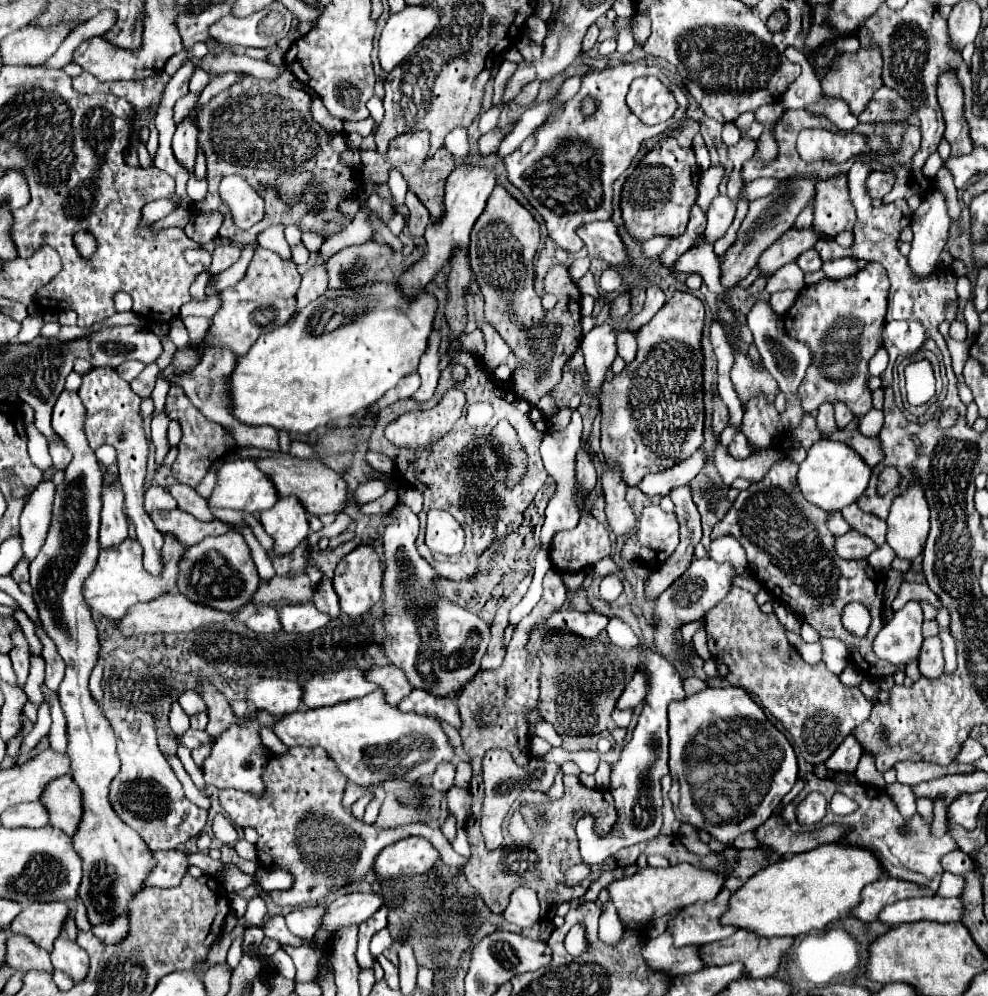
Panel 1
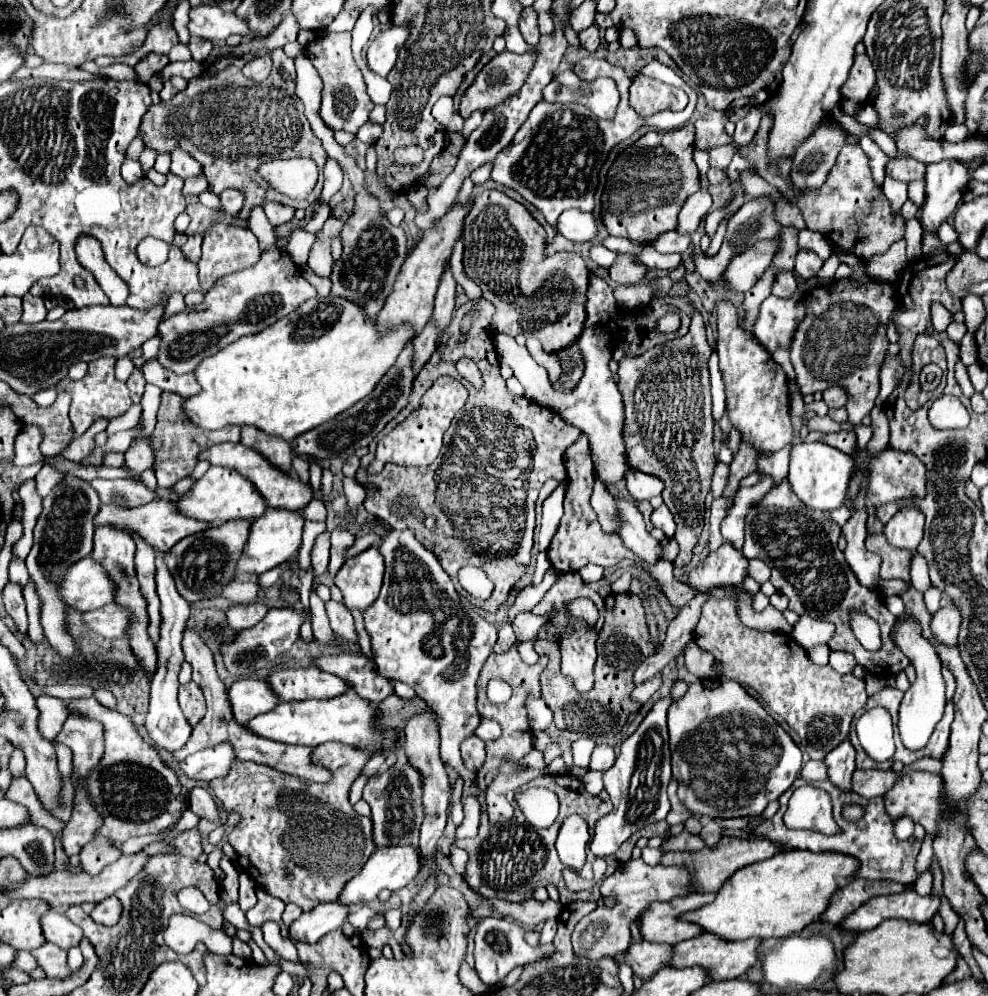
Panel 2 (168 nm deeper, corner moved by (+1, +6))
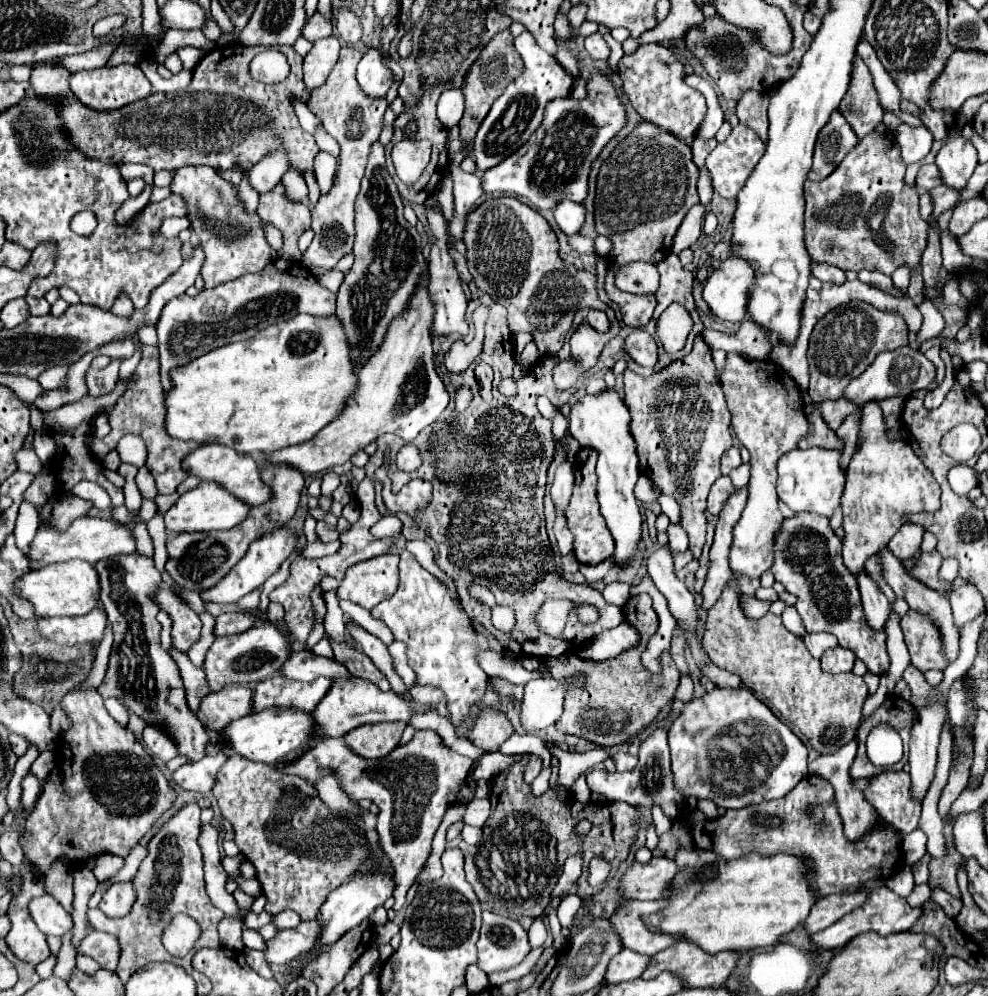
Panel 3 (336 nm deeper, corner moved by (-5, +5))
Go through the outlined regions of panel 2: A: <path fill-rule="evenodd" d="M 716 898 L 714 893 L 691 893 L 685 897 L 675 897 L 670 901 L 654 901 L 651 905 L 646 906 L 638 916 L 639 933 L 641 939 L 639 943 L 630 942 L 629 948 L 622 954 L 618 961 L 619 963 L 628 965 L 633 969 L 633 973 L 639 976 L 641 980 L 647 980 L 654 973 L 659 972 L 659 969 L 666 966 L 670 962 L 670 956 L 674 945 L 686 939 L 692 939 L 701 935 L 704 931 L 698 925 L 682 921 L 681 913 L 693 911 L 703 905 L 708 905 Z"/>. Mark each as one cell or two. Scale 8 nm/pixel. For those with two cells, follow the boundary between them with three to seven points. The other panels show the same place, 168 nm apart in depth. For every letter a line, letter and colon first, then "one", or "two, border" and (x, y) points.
A: two, border (643, 941), (665, 943), (672, 946)

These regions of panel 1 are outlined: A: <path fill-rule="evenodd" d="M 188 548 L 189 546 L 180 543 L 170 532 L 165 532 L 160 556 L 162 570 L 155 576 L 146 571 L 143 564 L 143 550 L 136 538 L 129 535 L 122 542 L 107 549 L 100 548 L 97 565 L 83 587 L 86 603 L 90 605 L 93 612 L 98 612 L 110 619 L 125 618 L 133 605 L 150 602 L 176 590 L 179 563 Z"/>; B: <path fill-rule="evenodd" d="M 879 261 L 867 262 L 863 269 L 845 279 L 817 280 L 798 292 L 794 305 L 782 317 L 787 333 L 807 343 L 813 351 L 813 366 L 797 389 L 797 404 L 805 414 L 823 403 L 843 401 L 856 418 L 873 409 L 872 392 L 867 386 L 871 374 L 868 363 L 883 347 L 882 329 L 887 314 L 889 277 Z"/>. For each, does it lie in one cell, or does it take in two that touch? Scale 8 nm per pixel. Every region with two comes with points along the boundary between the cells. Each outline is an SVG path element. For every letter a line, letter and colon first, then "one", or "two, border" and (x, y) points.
A: one
B: one

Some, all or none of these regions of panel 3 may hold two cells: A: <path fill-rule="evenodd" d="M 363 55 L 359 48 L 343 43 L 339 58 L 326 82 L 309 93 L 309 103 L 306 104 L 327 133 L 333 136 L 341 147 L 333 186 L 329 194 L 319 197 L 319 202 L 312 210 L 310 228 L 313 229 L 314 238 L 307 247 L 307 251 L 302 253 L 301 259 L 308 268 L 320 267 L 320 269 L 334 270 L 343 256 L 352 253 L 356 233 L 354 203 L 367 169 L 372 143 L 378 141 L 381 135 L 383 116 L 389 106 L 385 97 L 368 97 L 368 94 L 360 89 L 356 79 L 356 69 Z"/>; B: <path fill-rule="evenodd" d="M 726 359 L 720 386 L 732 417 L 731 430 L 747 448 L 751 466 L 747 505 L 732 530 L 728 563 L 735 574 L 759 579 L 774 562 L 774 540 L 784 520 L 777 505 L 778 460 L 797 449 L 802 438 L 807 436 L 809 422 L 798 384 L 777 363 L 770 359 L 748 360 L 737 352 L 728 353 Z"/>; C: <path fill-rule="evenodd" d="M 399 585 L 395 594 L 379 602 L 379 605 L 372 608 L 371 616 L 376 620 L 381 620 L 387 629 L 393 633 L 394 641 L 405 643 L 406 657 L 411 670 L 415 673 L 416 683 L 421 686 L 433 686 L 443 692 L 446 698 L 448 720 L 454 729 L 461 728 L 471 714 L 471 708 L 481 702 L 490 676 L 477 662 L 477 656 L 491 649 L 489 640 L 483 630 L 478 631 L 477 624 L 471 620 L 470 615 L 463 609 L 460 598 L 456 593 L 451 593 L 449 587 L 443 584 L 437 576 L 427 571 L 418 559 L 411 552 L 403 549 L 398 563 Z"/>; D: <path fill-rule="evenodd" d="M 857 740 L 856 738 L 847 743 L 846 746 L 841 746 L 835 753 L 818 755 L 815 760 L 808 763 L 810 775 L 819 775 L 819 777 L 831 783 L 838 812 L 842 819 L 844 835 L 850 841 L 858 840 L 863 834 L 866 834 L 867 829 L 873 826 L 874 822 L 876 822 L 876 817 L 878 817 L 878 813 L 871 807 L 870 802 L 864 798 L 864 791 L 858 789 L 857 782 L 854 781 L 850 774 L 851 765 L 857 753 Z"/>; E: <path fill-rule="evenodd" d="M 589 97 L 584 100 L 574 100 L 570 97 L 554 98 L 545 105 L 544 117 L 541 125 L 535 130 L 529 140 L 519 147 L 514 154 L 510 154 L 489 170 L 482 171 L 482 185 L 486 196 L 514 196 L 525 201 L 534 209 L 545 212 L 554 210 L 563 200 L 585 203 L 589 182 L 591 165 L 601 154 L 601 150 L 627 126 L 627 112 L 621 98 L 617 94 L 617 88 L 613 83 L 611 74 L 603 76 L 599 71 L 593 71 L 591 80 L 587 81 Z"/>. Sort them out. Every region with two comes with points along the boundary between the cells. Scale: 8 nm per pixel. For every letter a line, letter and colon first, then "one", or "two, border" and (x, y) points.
A: one
B: one
C: one
D: one
E: one

